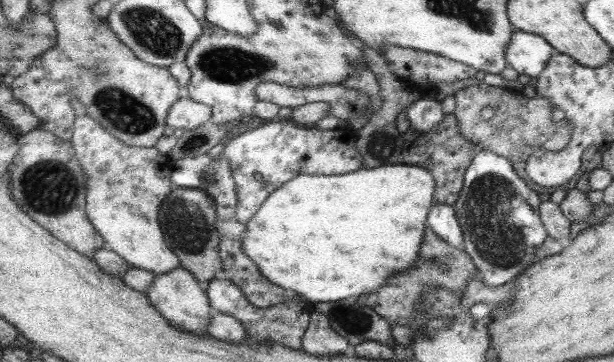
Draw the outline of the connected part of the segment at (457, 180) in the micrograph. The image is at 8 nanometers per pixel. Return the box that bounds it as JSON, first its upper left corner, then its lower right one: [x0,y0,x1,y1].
[402,114,477,206]

